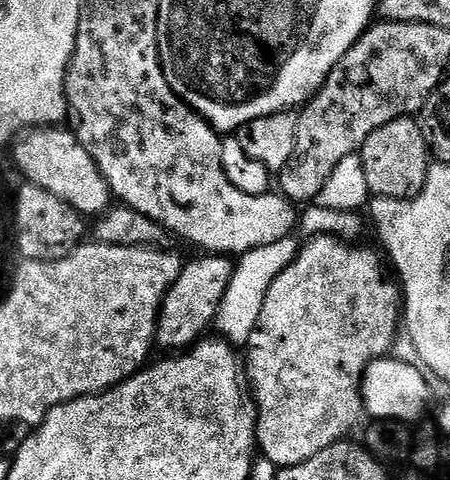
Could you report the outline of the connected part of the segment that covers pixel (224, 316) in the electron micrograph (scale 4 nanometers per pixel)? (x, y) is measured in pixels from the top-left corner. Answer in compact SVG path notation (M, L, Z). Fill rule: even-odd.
M297 235L285 236L280 242L272 242L272 246L253 248L251 252L242 253L235 263L232 282L228 282L228 290L220 302L220 310L216 321L221 339L235 346L249 345L252 330L256 330L256 322L260 319L260 309L264 306L264 298L268 294L268 286L276 282L276 278L298 257L300 240Z

